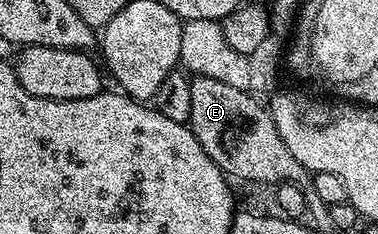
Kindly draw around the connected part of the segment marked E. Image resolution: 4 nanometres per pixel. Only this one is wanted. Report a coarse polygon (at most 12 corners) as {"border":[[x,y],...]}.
{"border":[[196,75],[188,122],[228,177],[314,193],[247,90]]}

